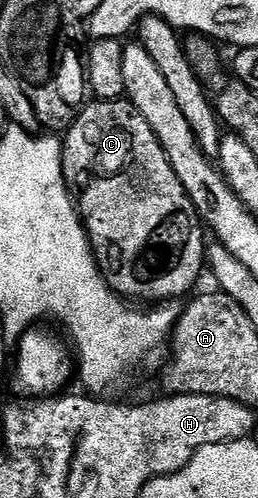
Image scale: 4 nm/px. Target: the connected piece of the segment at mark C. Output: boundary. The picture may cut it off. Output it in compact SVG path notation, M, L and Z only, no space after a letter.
M125 98L120 99L104 99L101 101L90 101L82 108L82 112L78 115L78 120L70 127L70 130L65 132L64 142L62 145L62 176L66 178L66 185L70 188L71 196L77 206L78 214L82 217L82 225L86 229L86 235L90 239L90 248L94 251L94 260L98 263L98 267L102 271L102 276L106 278L106 284L118 295L127 301L133 301L138 305L161 305L171 301L178 301L181 295L189 296L194 286L198 283L198 278L201 277L202 271L204 275L204 268L208 263L208 231L202 222L202 218L198 216L198 211L192 205L192 201L188 197L188 193L184 189L184 185L180 185L180 177L176 177L176 169L172 169L172 165L168 161L168 157L164 153L164 149L160 145L160 141L156 137L156 133L152 133L152 125L148 125L148 121L144 121L144 117L136 110L134 104L127 101Z

